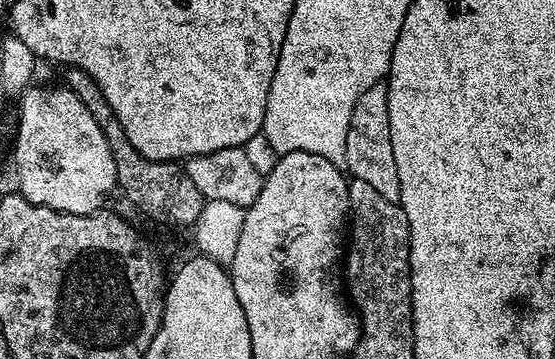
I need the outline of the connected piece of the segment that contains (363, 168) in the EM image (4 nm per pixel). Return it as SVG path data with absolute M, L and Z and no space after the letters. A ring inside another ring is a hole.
M384 82L371 85L355 109L351 109L351 121L347 129L347 157L345 167L348 174L359 181L368 181L375 193L387 197L387 201L400 203L399 169L395 169L395 149L391 149L391 121L387 113L388 86Z

